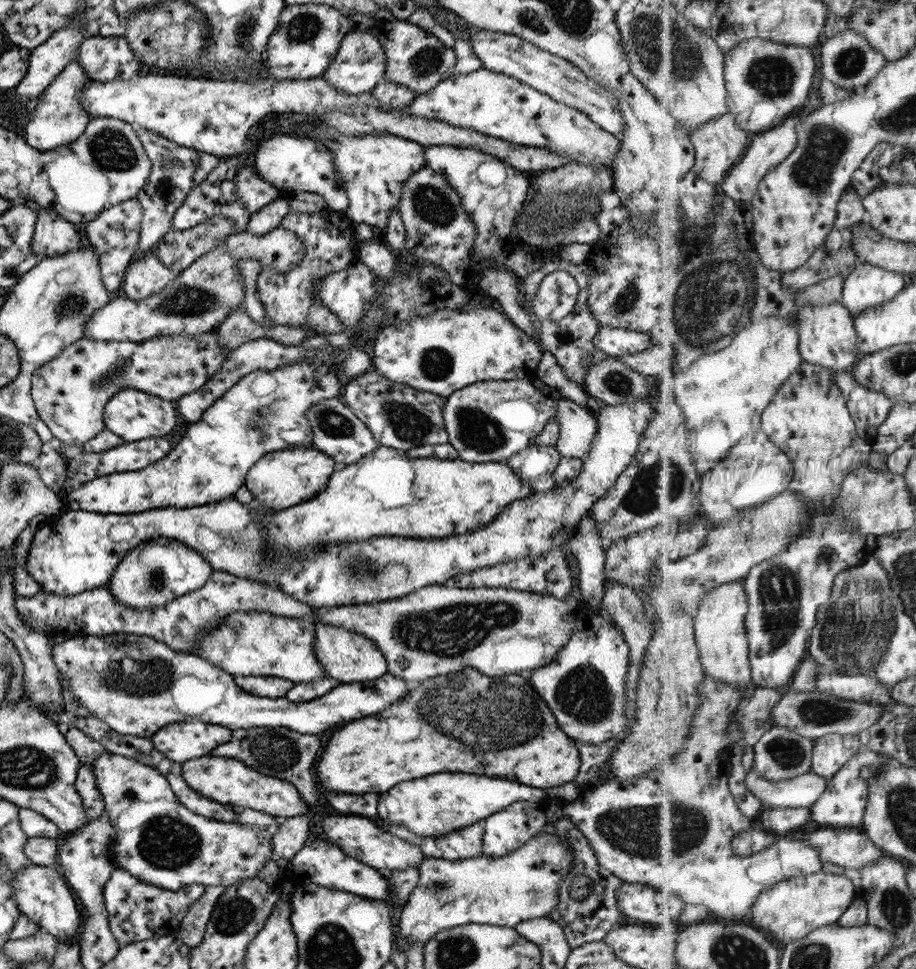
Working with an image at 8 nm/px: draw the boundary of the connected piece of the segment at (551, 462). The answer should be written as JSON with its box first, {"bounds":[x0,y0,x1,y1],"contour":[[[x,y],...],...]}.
{"bounds":[501,444,559,484],"contour":[[[533,444],[501,460],[501,463],[505,463],[520,481],[531,484],[551,476],[559,459],[555,446]]]}

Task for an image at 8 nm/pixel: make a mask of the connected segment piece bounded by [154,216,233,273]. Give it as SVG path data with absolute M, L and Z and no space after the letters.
M213 216L213 218L204 220L201 224L187 230L171 228L163 235L160 242L156 244L154 255L169 270L176 273L185 270L196 258L213 249L216 244L219 244L226 237L226 232L224 231L226 224L233 224L233 222L224 222L220 217Z

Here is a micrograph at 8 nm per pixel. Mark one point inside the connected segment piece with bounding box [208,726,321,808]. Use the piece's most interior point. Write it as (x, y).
(279, 752)

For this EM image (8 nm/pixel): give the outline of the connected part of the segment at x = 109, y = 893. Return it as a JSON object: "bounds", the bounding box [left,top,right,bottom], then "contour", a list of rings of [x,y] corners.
{"bounds":[102,867,204,946],"contour":[[[116,867],[102,888],[110,933],[119,946],[140,940],[155,940],[170,934],[175,935],[188,905],[204,893],[204,888],[202,884],[191,884],[185,889],[170,891],[140,881],[136,876]]]}

